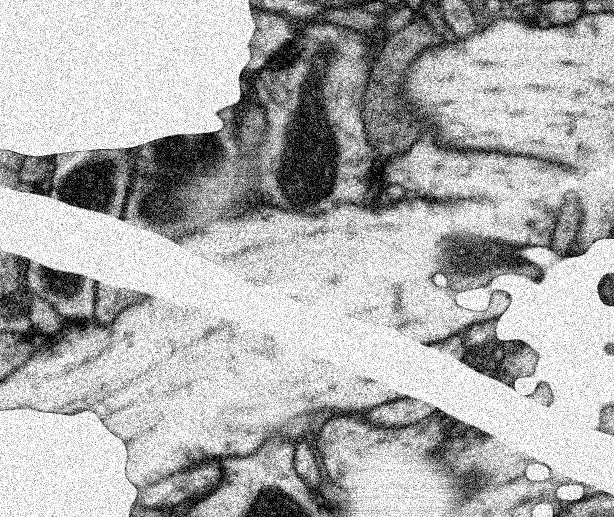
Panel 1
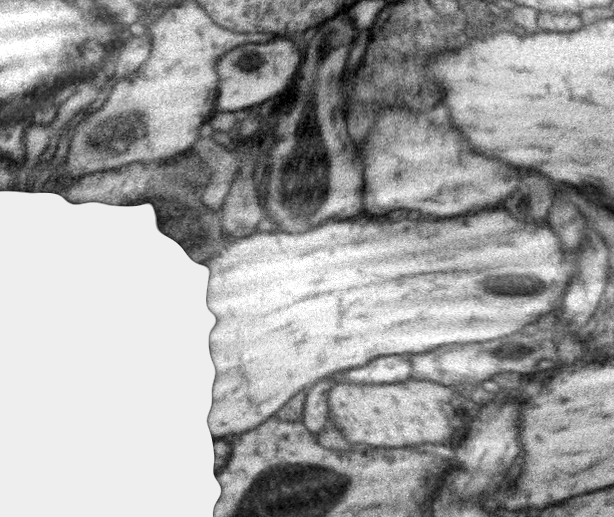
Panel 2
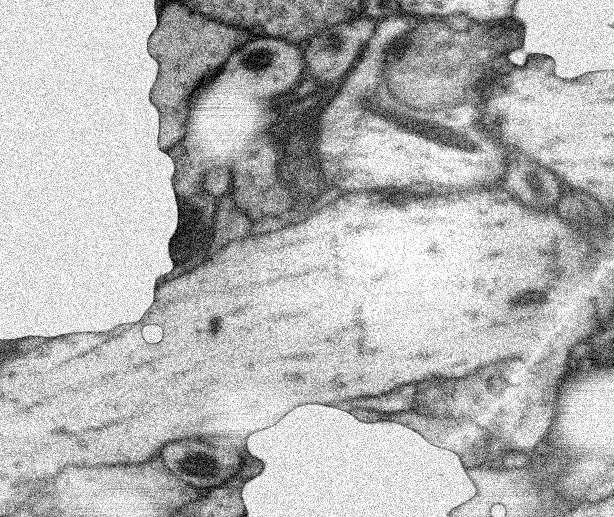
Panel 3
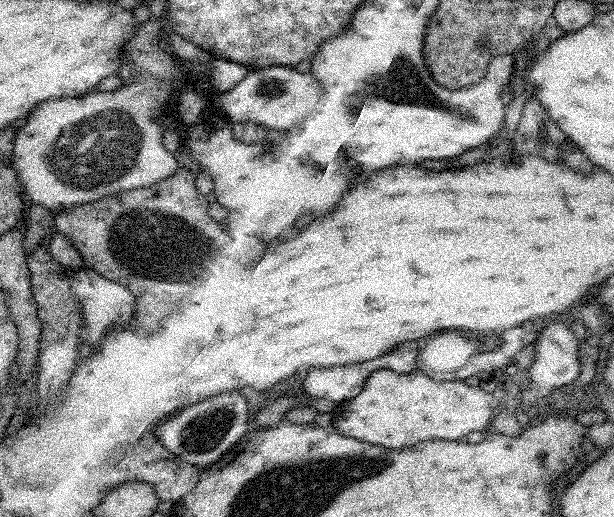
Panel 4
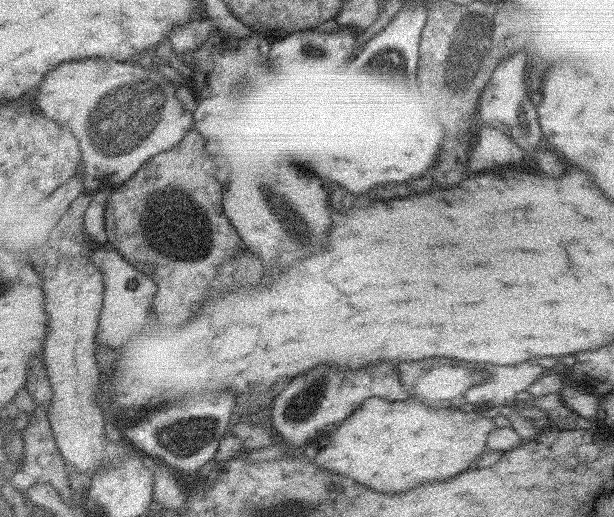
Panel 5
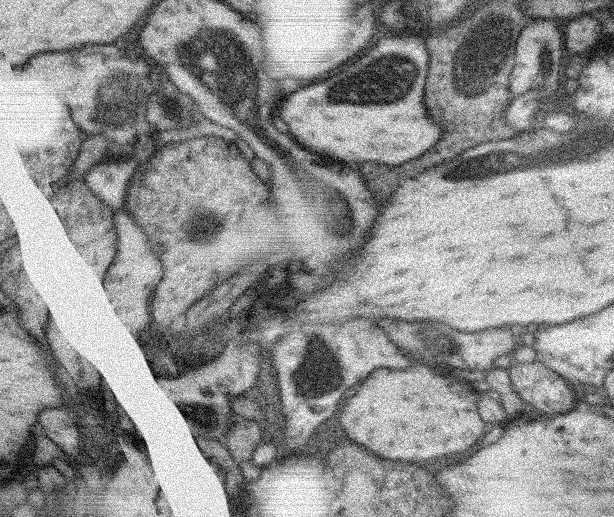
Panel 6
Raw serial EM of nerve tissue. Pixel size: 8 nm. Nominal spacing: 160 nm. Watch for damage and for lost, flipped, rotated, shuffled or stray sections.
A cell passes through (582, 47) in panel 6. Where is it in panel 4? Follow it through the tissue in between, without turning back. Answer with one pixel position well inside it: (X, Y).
(571, 14)

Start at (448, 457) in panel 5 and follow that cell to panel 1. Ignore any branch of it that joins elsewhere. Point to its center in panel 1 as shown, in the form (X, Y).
(352, 456)

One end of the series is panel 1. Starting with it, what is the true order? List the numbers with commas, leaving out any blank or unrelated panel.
1, 2, 3, 4, 5, 6

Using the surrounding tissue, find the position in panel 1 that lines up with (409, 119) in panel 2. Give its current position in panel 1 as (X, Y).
(426, 109)

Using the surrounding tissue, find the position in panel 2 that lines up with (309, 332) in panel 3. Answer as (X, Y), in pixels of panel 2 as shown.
(304, 319)

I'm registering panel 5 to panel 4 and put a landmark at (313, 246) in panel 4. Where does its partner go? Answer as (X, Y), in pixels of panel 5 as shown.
(292, 263)

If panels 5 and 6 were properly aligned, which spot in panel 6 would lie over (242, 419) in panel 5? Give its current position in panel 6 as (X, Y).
(256, 402)

